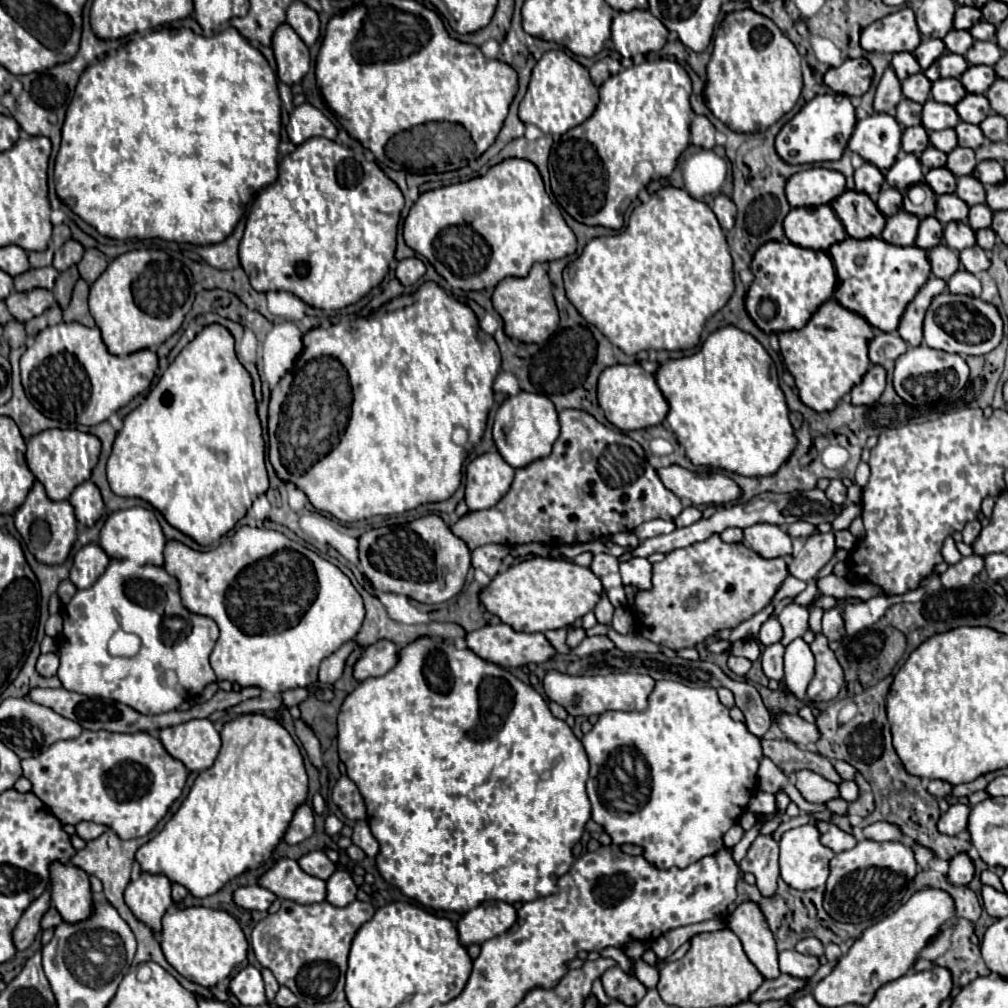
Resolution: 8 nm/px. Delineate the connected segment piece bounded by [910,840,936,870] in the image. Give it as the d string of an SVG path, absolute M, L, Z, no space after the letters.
M910 842L910 848L914 850L916 854L916 862L922 870L930 870L930 862L936 860L936 854L932 850L926 850L926 846L918 846L918 842Z

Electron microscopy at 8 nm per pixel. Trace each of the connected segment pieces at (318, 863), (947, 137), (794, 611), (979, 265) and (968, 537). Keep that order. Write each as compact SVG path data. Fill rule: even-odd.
M310 852L306 856L302 856L298 860L300 868L316 878L322 878L322 880L328 880L330 874L336 870L336 864L328 860L328 856L324 852Z
M954 128L938 130L938 132L930 130L928 136L930 136L932 146L936 146L938 150L942 150L942 152L946 152L946 154L952 152L952 150L958 146L958 140L956 140L956 132L954 132Z
M794 602L788 604L788 606L780 612L778 621L784 630L784 636L781 640L784 647L808 631L808 619L808 608L806 608L806 606L798 606L798 604L794 604Z
M972 246L972 248L962 250L960 252L960 262L972 274L980 274L980 272L990 268L990 260L988 260L986 252L980 246Z
M978 520L968 522L968 524L964 526L964 530L962 530L962 542L964 542L964 544L972 544L972 542L978 538L980 528L982 528L982 526L980 526Z

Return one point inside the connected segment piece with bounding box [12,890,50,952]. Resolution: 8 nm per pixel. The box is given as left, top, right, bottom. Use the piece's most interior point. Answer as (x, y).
(28, 926)

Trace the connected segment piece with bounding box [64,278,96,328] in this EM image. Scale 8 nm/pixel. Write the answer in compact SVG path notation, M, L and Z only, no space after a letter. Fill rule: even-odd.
M80 278L74 286L74 294L70 306L64 310L64 322L78 322L88 328L94 328L94 318L88 310L88 284Z

